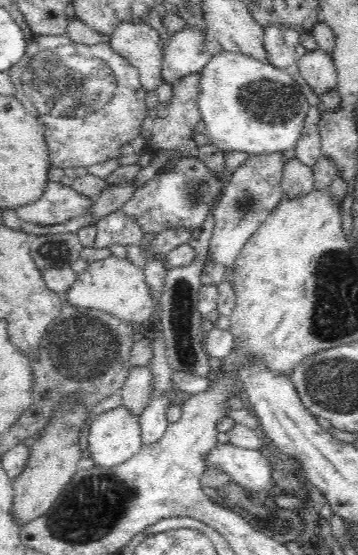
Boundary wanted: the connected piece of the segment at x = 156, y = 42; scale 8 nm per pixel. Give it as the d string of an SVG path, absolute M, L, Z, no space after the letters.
M124 22L111 33L108 42L138 68L146 91L158 89L165 45L149 24Z

